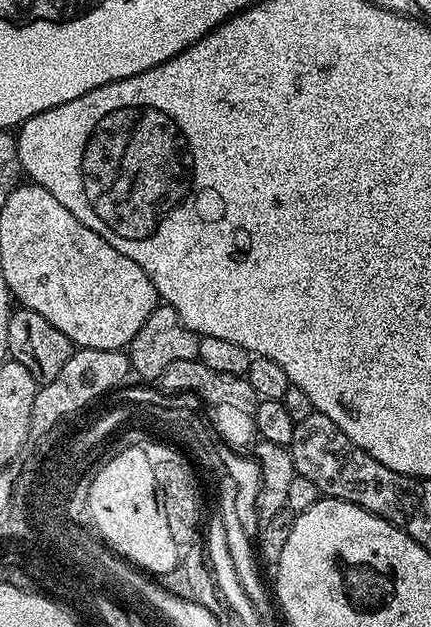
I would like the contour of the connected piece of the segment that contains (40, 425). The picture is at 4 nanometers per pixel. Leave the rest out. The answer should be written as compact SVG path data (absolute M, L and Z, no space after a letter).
M82 347L74 350L73 356L59 369L59 377L50 383L42 383L35 393L35 405L31 409L31 429L46 432L46 428L57 419L62 412L93 403L97 398L108 396L118 388L124 388L125 378L131 375L129 357L124 350L87 349Z

